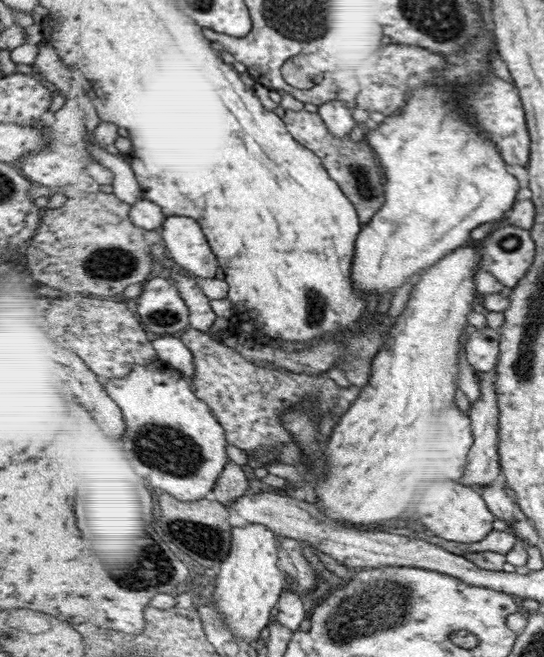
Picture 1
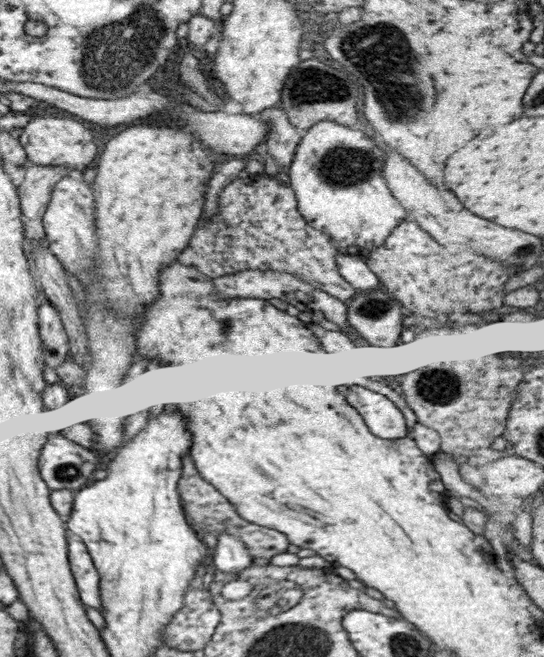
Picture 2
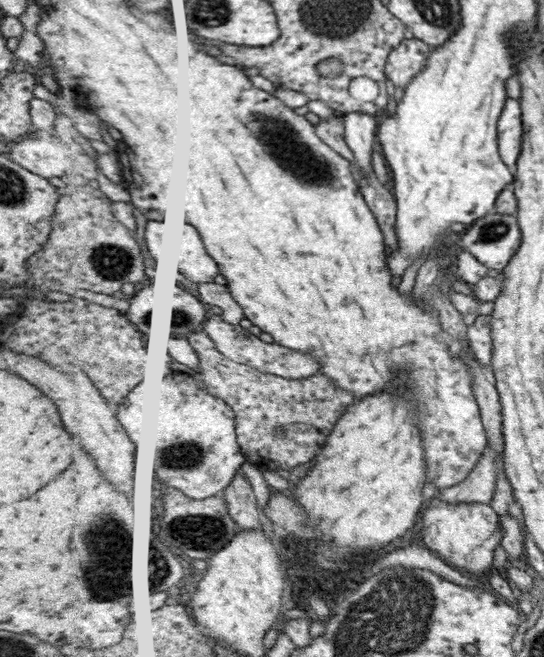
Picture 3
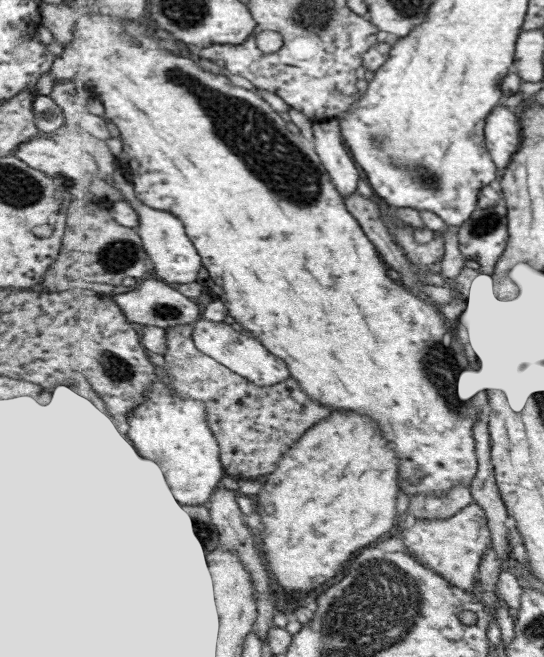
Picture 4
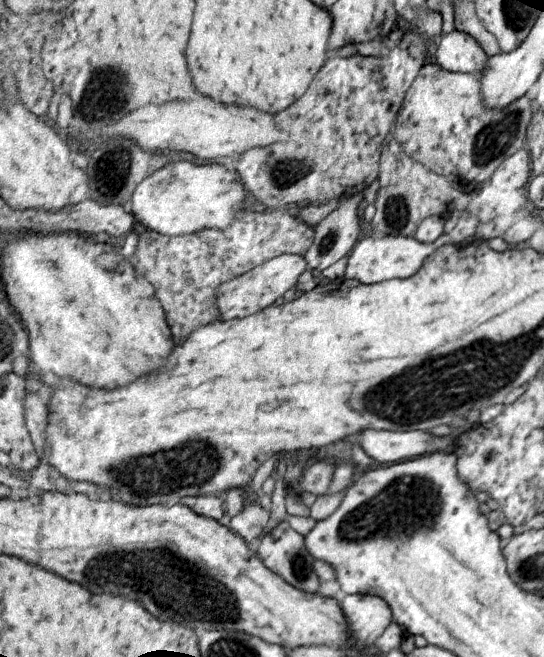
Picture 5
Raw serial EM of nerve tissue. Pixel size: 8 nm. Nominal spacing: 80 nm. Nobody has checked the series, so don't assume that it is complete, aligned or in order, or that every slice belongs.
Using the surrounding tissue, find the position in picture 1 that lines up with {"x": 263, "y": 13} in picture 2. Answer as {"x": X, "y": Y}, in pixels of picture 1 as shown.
{"x": 237, "y": 622}

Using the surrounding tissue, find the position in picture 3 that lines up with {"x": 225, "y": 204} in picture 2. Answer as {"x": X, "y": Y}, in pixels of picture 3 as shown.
{"x": 308, "y": 444}

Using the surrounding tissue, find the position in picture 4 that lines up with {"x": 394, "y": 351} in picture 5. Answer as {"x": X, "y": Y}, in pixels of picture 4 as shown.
{"x": 249, "y": 206}

